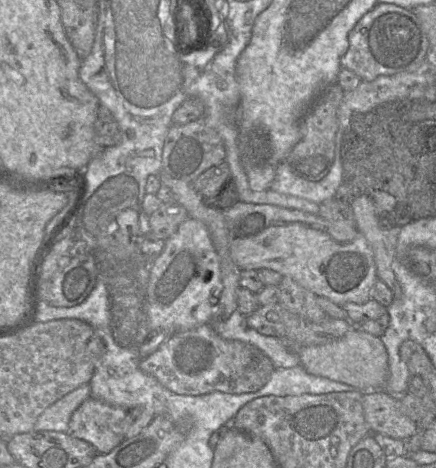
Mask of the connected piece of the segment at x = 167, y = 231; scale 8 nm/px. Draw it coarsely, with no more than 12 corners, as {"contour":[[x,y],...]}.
{"contour":[[177,201],[149,216],[151,231],[166,240],[189,217]]}

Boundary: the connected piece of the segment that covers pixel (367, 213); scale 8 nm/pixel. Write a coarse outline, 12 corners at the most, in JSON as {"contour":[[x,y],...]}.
{"contour":[[369,195],[350,206],[373,251],[378,279],[394,298],[402,289],[392,268],[398,229],[381,225]]}

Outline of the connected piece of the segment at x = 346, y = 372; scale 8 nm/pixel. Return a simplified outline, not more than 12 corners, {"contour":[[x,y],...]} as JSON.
{"contour":[[359,327],[323,345],[304,345],[312,375],[383,390],[388,353]]}

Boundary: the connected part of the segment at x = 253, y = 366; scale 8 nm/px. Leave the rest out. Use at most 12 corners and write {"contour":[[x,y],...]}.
{"contour":[[210,323],[140,368],[181,395],[252,393],[276,370]]}

